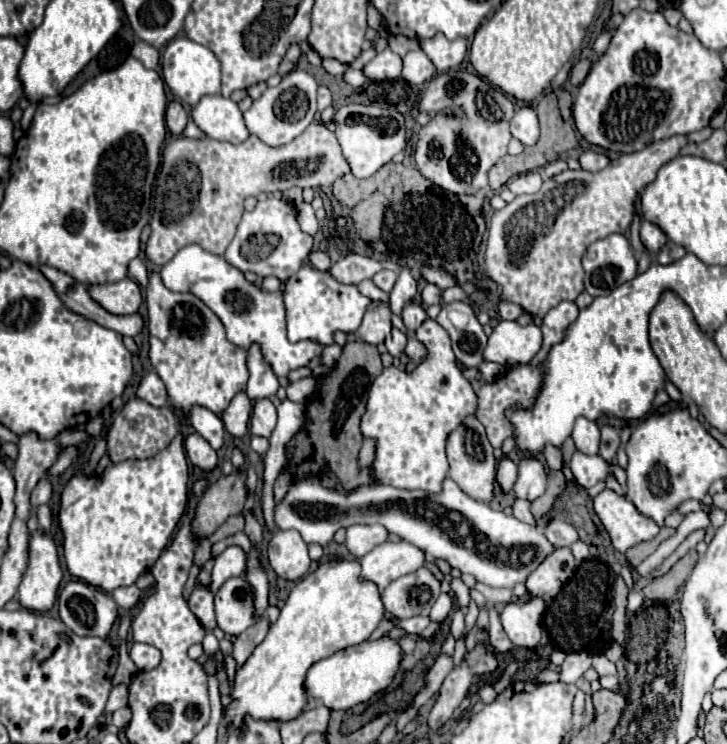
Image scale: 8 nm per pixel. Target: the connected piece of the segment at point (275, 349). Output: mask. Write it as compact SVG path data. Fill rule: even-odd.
M188 244L178 250L178 254L168 264L164 264L160 276L172 292L190 292L198 296L222 320L232 344L248 350L252 342L258 342L262 346L266 362L272 366L276 376L286 376L290 370L306 366L322 350L322 346L312 340L302 340L296 344L288 342L282 292L262 292L222 256L210 254L198 244Z

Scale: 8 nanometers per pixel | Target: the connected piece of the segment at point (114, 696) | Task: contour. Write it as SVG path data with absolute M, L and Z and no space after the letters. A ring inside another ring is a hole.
M118 684L118 686L112 690L110 698L108 698L106 712L114 712L114 710L126 706L126 704L128 704L128 686L126 686L126 684Z

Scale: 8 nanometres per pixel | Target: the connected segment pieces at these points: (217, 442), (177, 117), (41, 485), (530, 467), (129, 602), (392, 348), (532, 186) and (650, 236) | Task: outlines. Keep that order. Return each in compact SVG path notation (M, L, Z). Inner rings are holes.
M194 406L194 408L190 408L190 422L192 422L194 430L212 444L214 450L218 450L222 446L224 424L214 412L210 412L208 408L202 408L202 406Z
M174 100L168 104L168 110L166 110L166 126L168 130L174 134L174 136L182 136L184 128L186 128L186 122L188 122L188 112L186 108Z
M42 478L38 482L38 486L32 490L32 496L30 496L30 504L32 504L32 510L36 510L40 504L46 504L52 496L52 486L46 478Z
M528 454L520 460L514 492L516 492L516 498L526 498L530 502L546 492L546 470L540 458Z
M128 586L128 588L116 588L112 592L112 598L116 600L118 606L122 606L124 610L130 610L138 604L140 600L140 590L136 586Z
M393 327L390 336L386 338L386 348L390 355L398 358L407 344L407 336L397 328Z
M528 172L528 174L520 174L520 176L514 176L510 182L508 182L508 188L514 192L514 194L536 194L540 188L542 188L542 176L538 172Z
M644 220L642 222L642 228L640 228L640 240L644 244L644 248L650 252L650 254L658 254L658 250L668 242L666 234L652 222Z

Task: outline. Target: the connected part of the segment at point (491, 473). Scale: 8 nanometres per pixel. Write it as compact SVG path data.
M468 416L460 428L456 428L448 436L448 462L450 462L450 478L474 500L492 502L496 498L496 458L494 448L486 438L484 426L476 416Z

